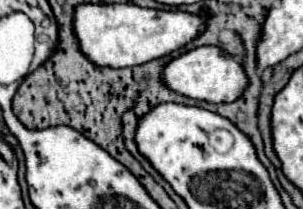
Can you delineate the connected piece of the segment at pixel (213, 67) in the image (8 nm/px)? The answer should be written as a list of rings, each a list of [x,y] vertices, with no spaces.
[[[196,47],[190,49],[174,59],[170,59],[162,67],[162,83],[172,89],[174,93],[208,101],[208,103],[228,103],[236,101],[244,87],[246,87],[246,75],[242,71],[242,65],[234,59],[230,59],[220,47]]]

